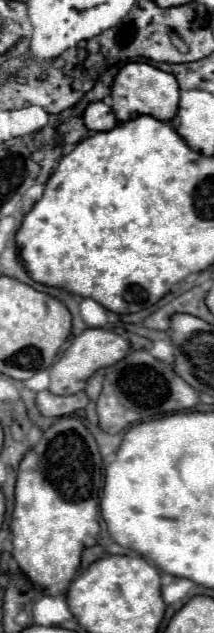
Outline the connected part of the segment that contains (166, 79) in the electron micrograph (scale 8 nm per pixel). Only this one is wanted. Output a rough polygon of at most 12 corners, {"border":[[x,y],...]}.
{"border":[[129,62],[111,98],[121,122],[149,114],[169,122],[179,84],[151,64]]}

